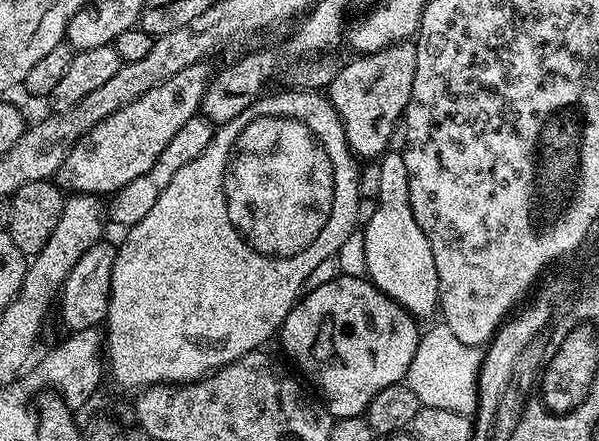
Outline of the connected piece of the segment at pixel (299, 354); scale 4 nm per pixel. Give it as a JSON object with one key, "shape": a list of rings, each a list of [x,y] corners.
{"shape":[[[339,274],[336,279],[318,286],[318,289],[314,289],[313,292],[305,294],[303,298],[294,304],[286,317],[286,321],[280,326],[278,340],[280,339],[281,345],[284,346],[285,353],[296,362],[297,369],[295,368],[295,370],[299,372],[305,380],[308,378],[309,381],[324,394],[324,399],[322,398],[323,406],[327,407],[328,414],[332,416],[333,420],[354,418],[356,416],[363,416],[365,412],[367,412],[370,401],[374,401],[374,397],[378,397],[378,393],[382,393],[382,389],[386,389],[395,383],[405,382],[408,370],[410,369],[410,361],[414,361],[414,353],[418,349],[418,341],[422,334],[421,328],[416,328],[416,323],[417,320],[407,309],[395,303],[390,297],[386,297],[386,293],[382,293],[378,290],[367,278],[359,275]]]}

